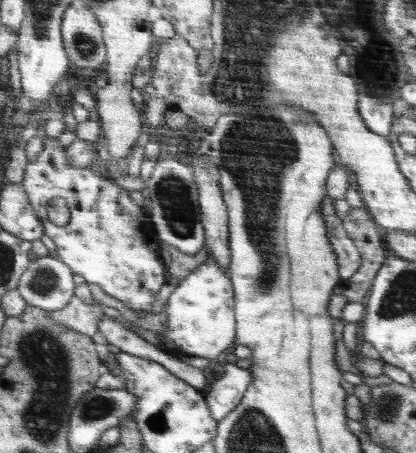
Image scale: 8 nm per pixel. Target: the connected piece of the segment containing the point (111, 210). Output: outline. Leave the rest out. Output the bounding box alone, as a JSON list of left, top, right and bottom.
[22,137,171,313]

